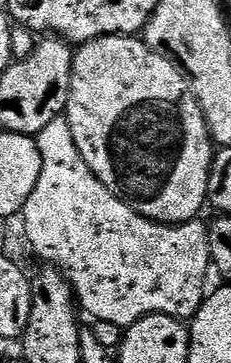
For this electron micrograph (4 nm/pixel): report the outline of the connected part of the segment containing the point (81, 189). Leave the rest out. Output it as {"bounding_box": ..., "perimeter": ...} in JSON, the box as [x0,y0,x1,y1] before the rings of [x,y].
{"bounding_box":[20,117,211,329],"perimeter":[[[65,117],[44,125],[36,138],[42,158],[40,181],[36,181],[32,197],[22,206],[20,220],[26,226],[31,249],[46,259],[42,261],[65,275],[81,310],[86,310],[91,320],[112,321],[112,325],[123,329],[146,315],[170,315],[183,321],[193,319],[206,295],[205,277],[211,265],[209,226],[201,218],[173,225],[157,223],[132,210],[88,169],[84,157],[80,157],[80,149],[76,149],[76,141],[72,141],[72,129]]]}

